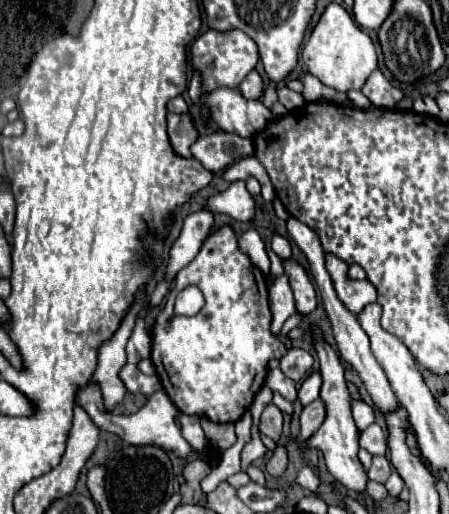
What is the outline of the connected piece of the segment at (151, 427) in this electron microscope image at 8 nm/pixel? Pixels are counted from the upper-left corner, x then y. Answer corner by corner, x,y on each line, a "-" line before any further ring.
87,382
83,388
77,390
77,398
75,404
81,408
87,408
87,414
91,416
91,420
95,420
95,424
99,424
99,430
117,434
121,440
141,446
161,446
165,452
173,452
179,458
187,458
193,450
187,444
187,440
179,434
181,430
175,426
175,414
179,412
175,408
175,404
167,395
164,389
158,390
151,395
146,404
136,413
131,415
114,415
107,412
107,408
103,408
103,400
99,400
99,388
95,388
95,382

